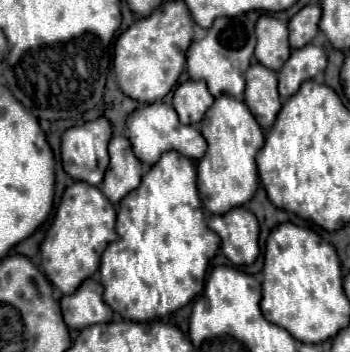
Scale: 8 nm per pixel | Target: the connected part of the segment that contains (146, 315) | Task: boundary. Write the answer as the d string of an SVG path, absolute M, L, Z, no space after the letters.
M169 150L143 176L139 190L125 196L119 204L117 240L113 240L103 252L99 276L105 288L103 292L105 302L125 320L149 322L153 318L161 318L185 306L203 290L209 260L215 256L221 240L213 230L205 226L205 216L197 194L195 176L197 176L195 164L189 158L179 156L175 150Z

